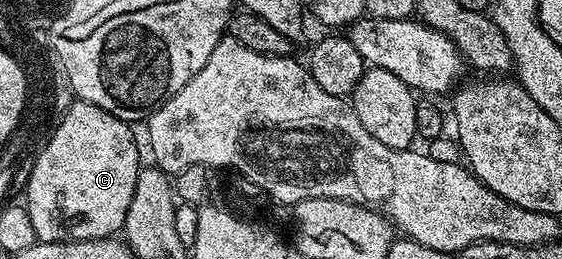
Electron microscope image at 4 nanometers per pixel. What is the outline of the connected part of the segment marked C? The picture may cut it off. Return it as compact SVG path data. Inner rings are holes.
M77 99L72 101L59 122L62 129L58 129L54 136L54 145L42 153L38 169L32 165L28 169L24 204L39 241L95 241L121 234L126 224L128 203L132 203L132 191L136 191L140 168L138 145L130 130L133 128L116 115Z

